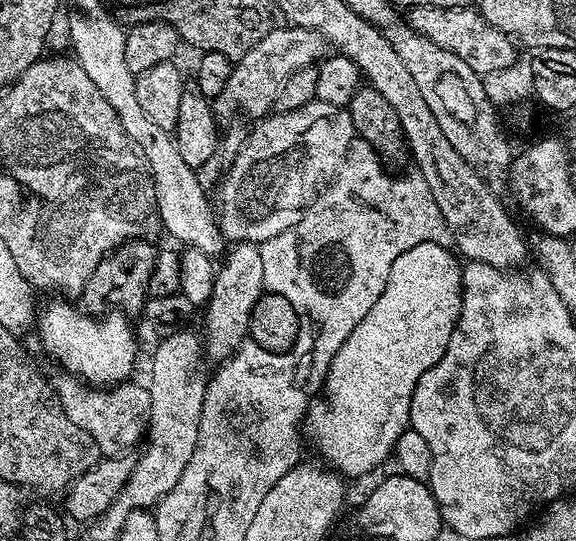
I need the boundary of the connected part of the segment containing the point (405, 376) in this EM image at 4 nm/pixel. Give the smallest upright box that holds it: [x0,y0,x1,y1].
[306,243,463,479]

